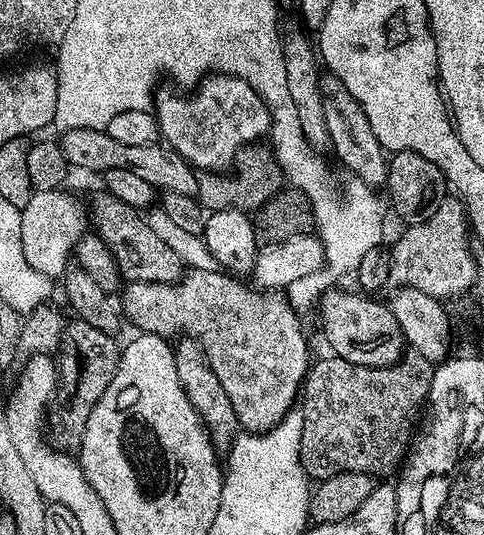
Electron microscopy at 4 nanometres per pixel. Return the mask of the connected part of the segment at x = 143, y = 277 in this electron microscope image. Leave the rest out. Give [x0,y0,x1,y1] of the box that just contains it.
[88,192,184,283]

